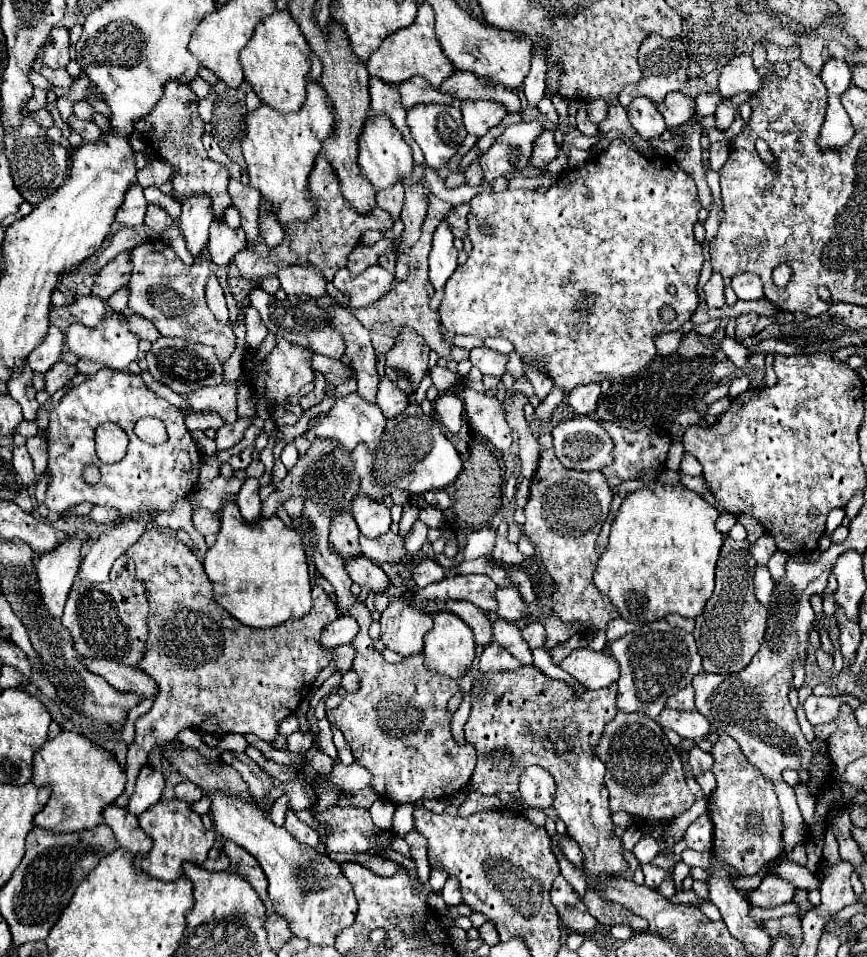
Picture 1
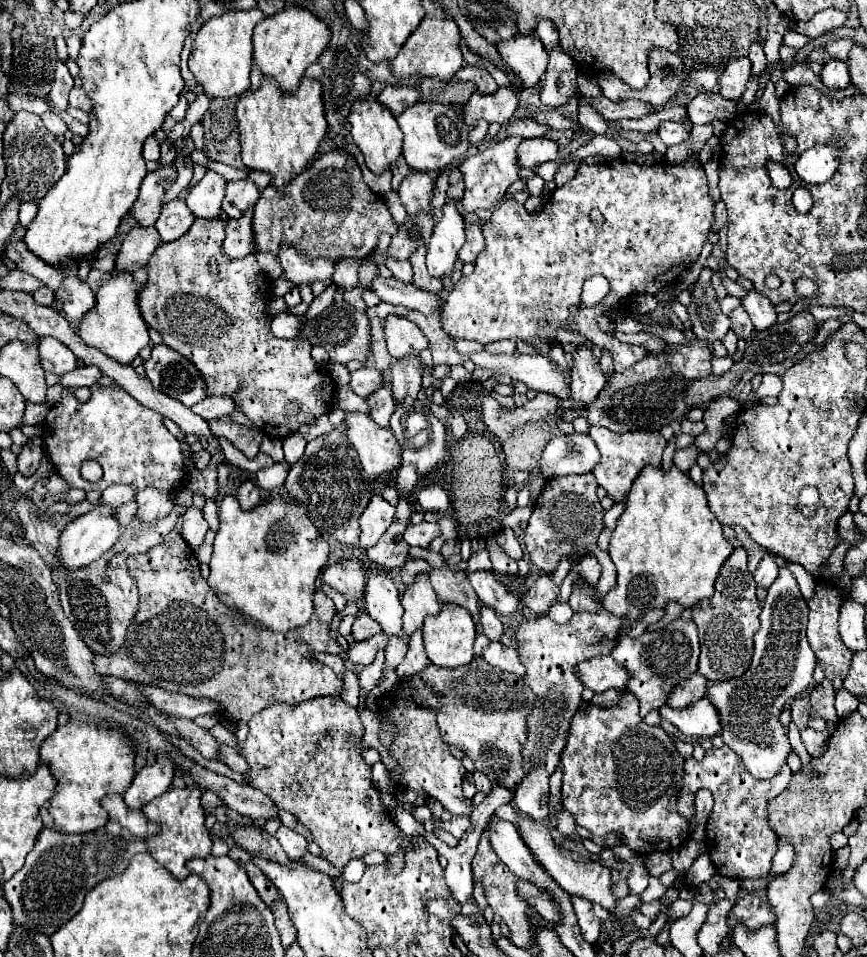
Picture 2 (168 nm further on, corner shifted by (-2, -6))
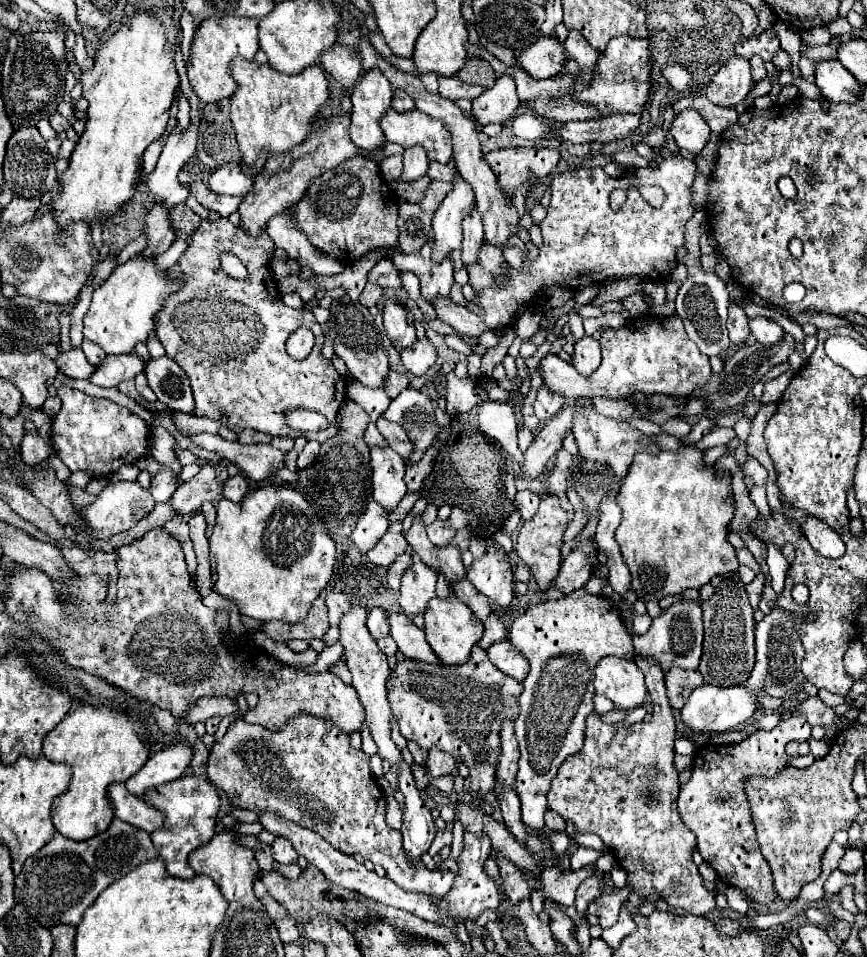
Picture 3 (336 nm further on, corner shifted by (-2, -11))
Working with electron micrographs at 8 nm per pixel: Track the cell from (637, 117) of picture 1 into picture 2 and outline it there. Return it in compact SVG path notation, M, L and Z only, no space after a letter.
M663 121L657 129L657 135L661 137L661 141L669 147L669 145L677 145L683 143L687 139L687 129L675 121Z

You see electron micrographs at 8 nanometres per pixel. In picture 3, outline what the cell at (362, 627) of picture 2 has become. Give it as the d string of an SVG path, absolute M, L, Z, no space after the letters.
M373 608L367 616L367 628L371 632L371 636L375 640L383 638L389 634L389 622L387 622L387 614L383 608Z

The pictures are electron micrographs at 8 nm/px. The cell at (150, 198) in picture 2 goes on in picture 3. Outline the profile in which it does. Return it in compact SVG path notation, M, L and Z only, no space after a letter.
M191 122L187 128L181 128L177 124L165 138L165 146L161 150L155 170L147 174L149 192L167 206L185 202L189 196L187 186L177 182L177 174L185 166L185 162L195 154L197 132L199 132L199 122L195 124Z

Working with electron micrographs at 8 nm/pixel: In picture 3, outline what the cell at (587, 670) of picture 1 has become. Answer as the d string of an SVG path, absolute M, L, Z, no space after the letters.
M607 656L595 670L595 694L603 694L621 710L633 710L647 698L643 672L633 660Z

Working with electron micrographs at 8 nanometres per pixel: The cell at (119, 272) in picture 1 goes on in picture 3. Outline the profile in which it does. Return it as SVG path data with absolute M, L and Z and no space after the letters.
M163 202L155 204L153 210L147 214L145 236L149 238L149 244L141 254L147 254L147 256L163 254L169 248L169 244L175 240L175 228L169 216L169 208Z

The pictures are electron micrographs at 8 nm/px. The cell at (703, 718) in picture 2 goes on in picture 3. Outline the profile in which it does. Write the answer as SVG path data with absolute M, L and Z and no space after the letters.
M703 684L691 692L687 704L681 710L681 720L685 722L689 730L695 730L695 732L725 732L753 718L757 708L759 704L745 684L729 686L729 688L717 688L711 684Z

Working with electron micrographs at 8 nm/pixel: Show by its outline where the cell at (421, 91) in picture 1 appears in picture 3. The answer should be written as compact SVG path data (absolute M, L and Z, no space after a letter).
M457 76L439 78L439 94L449 100L459 100L459 98L475 100L483 90L485 88L479 84L463 84Z

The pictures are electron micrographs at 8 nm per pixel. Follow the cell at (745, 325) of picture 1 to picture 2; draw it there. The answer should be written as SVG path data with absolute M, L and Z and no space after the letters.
M737 307L733 313L731 313L731 329L737 333L739 339L747 339L753 331L753 323L751 323L751 317L741 309Z

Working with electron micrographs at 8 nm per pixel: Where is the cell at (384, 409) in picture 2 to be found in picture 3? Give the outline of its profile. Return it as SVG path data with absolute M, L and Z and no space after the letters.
M383 418L377 420L377 428L383 434L383 438L387 440L387 444L407 462L409 456L413 454L413 444L407 438L407 432L403 432L403 428L399 424L393 424L393 422L383 420Z

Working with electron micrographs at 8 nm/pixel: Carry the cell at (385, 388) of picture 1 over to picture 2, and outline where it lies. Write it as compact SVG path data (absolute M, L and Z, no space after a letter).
M419 357L393 361L389 369L389 377L393 385L393 399L397 401L397 405L401 405L405 397L413 397L413 399L417 397L421 389L421 367L423 363Z

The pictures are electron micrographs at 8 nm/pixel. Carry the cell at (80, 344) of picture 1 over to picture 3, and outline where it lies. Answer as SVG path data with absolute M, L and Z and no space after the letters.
M133 256L117 266L111 276L93 292L89 312L85 314L83 334L87 340L101 346L107 354L129 354L137 342L145 342L155 328L155 316L163 308L167 296L175 294L183 280L169 278L167 272L155 266L153 256Z

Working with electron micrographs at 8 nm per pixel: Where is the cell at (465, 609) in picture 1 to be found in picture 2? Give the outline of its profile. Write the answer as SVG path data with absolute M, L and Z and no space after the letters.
M449 567L443 569L431 569L431 585L437 593L437 599L441 603L453 603L459 607L465 607L477 627L477 633L481 633L481 623L479 623L479 609L481 603L471 587L471 583L467 581L467 573L465 571L451 571Z

